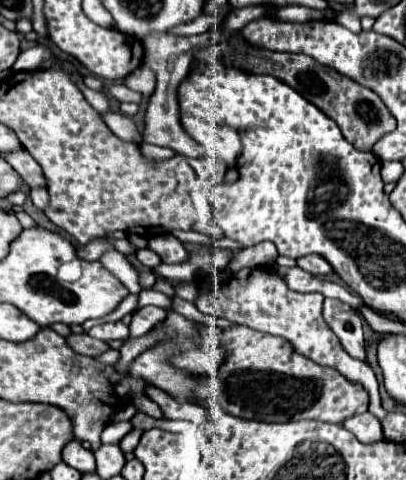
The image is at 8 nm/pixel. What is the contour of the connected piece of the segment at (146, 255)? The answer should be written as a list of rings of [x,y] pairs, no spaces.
[[[149,248],[139,250],[139,252],[137,252],[137,258],[139,258],[141,264],[145,264],[145,266],[149,266],[149,268],[157,268],[157,266],[161,264],[161,258],[159,258],[153,250],[149,250]]]

